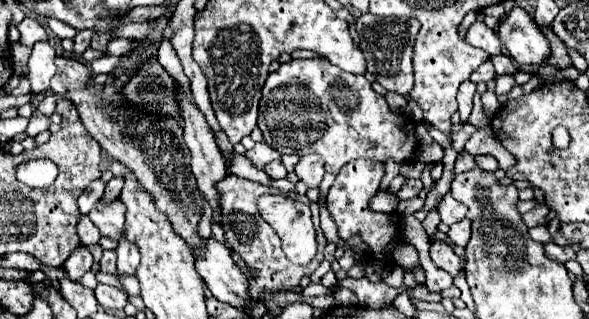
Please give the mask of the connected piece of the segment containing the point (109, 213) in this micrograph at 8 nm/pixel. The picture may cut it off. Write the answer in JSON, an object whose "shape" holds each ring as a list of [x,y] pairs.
{"shape":[[[119,198],[111,202],[99,200],[97,206],[89,212],[89,218],[93,224],[101,230],[101,234],[117,240],[119,232],[125,230],[125,206],[121,204]]]}

